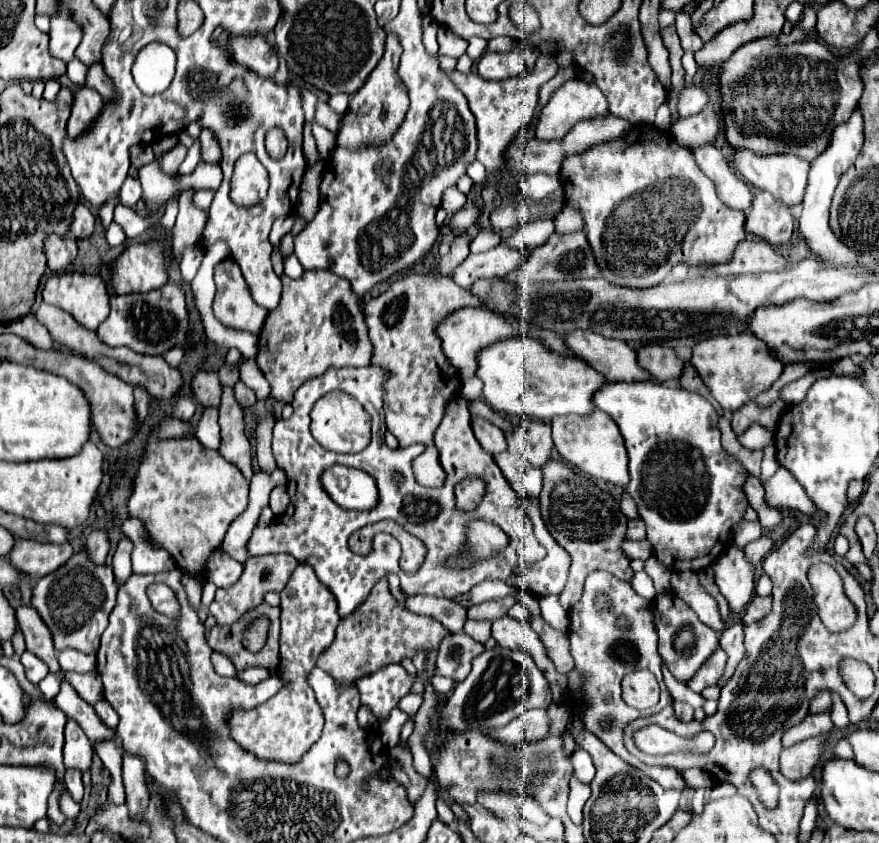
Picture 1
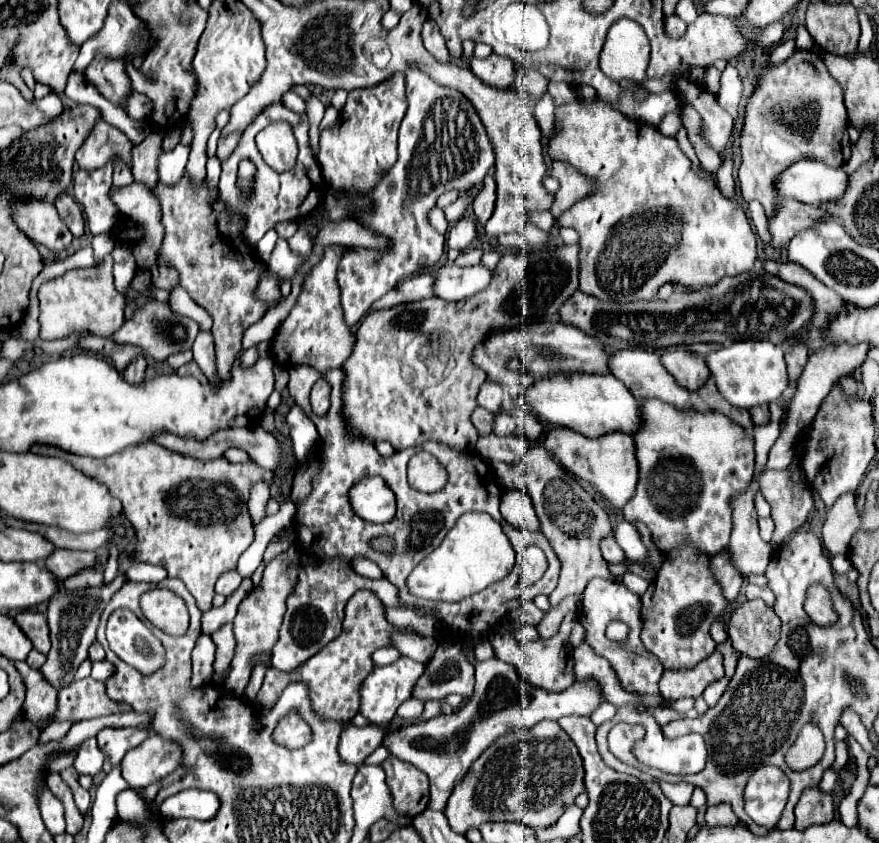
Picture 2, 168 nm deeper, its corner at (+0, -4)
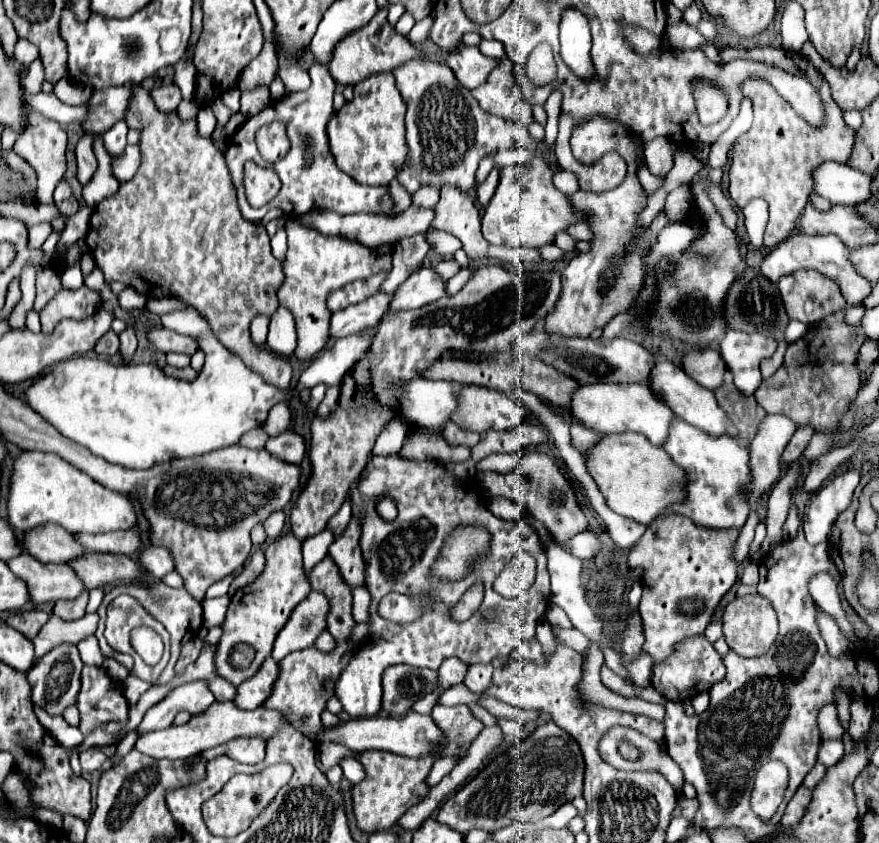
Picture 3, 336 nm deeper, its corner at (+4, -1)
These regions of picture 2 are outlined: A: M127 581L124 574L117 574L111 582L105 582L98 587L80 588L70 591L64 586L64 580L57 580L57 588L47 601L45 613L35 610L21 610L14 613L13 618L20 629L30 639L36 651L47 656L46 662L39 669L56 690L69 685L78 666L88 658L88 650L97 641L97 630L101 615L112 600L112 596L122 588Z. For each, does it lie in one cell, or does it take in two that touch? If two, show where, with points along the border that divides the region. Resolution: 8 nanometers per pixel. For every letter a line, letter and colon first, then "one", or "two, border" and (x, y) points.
A: two, border (45, 613), (50, 638), (50, 648), (47, 655)

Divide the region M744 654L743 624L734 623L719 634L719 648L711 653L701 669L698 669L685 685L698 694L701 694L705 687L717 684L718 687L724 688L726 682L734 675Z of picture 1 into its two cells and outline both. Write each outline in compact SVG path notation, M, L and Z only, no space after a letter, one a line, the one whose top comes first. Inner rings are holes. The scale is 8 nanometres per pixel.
M734 623L730 627L724 628L724 632L719 634L719 648L728 655L723 678L717 681L718 687L724 688L745 654L743 624Z
M716 649L685 685L698 694L701 694L705 687L717 685L717 681L721 680L725 673L727 659L728 655L724 650Z

